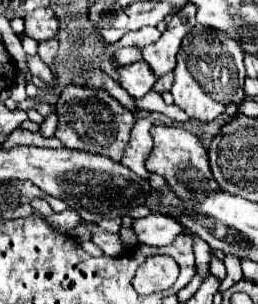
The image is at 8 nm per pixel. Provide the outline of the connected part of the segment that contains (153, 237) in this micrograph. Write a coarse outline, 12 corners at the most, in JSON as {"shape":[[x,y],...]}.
{"shape":[[161,213],[135,219],[137,241],[169,245],[183,233],[179,221]]}

